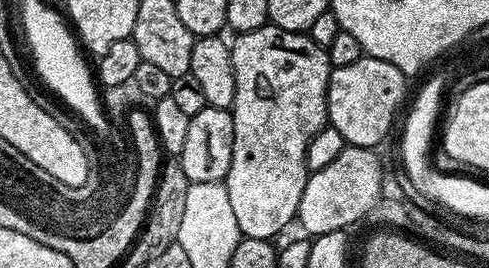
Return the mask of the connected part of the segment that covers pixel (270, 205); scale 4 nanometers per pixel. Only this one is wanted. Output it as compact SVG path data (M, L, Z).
M272 23L259 27L255 31L236 34L232 38L231 48L233 51L231 63L235 71L235 99L231 110L233 114L233 150L231 151L231 167L227 171L223 184L227 191L227 199L231 199L231 207L235 211L235 223L239 223L241 236L268 241L276 238L276 233L283 232L289 224L291 226L294 224L299 199L303 199L303 187L307 187L307 179L311 172L308 163L305 162L307 147L311 143L311 139L315 139L318 131L326 128L329 120L329 112L327 111L327 87L329 86L329 74L331 72L329 55L326 46L312 41L308 32L287 31Z

